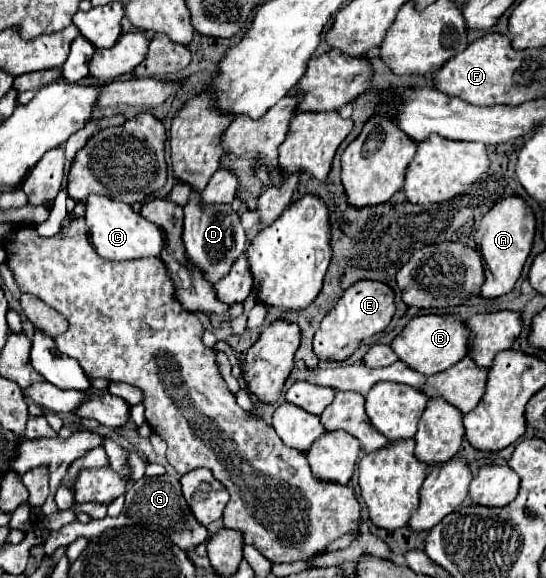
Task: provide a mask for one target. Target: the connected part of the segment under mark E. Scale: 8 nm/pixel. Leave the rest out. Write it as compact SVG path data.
M362 280L350 286L346 294L336 302L336 306L324 316L316 336L314 336L314 354L320 360L346 360L364 338L370 338L382 332L394 316L394 292L388 284L380 284L374 280Z

